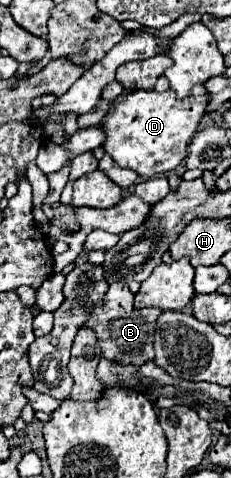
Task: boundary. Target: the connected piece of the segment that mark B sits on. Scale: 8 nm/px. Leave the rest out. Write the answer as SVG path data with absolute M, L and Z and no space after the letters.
M115 282L115 284L109 286L103 304L99 304L91 310L85 326L91 328L97 334L101 356L105 360L111 360L111 362L117 362L117 364L141 366L145 362L155 360L153 334L155 334L155 320L161 314L163 314L163 310L159 310L159 308L137 310L133 306L133 294L131 294L129 286L125 282Z

